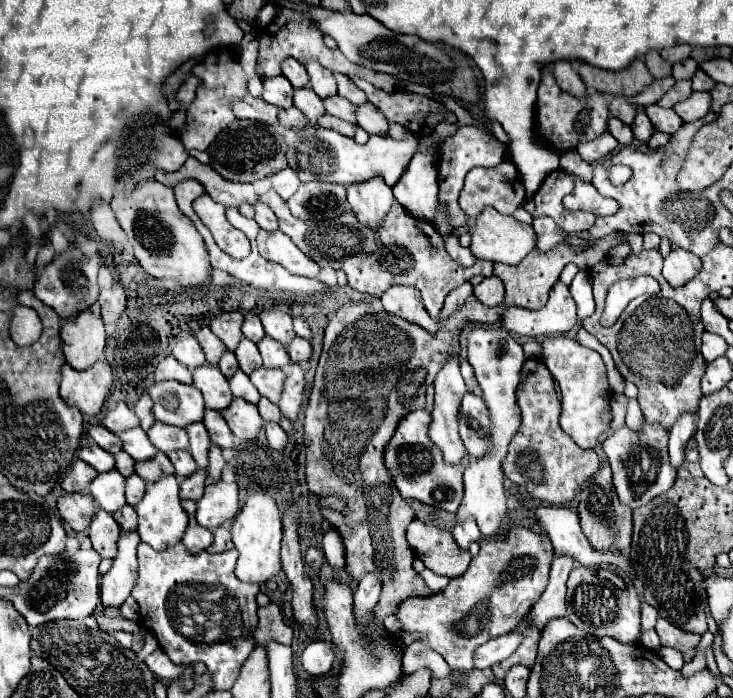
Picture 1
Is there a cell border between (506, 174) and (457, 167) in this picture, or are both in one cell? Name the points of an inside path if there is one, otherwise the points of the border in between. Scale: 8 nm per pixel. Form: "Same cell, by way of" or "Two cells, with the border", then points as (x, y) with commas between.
Two cells, with the border (470, 221), (458, 203), (458, 197), (463, 189), (467, 174), (476, 167), (492, 168), (498, 166), (501, 162), (504, 162), (506, 157)

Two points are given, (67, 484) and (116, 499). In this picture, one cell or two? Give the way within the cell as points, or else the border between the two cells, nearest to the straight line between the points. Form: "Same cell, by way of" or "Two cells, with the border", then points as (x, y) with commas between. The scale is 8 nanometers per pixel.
Two cells, with the border (84, 493), (85, 488), (87, 488), (87, 486), (89, 485), (89, 482), (92, 480), (92, 477), (95, 477), (98, 473)

